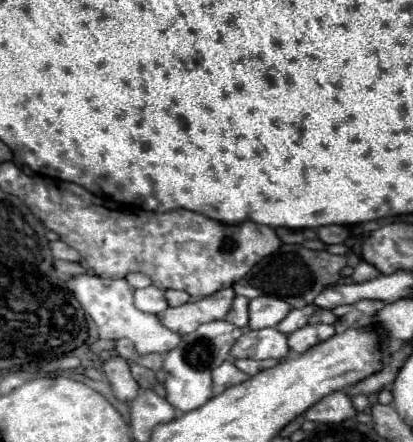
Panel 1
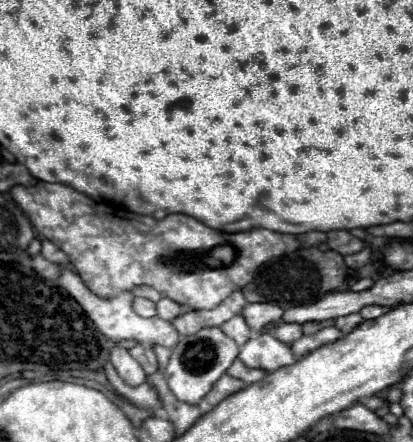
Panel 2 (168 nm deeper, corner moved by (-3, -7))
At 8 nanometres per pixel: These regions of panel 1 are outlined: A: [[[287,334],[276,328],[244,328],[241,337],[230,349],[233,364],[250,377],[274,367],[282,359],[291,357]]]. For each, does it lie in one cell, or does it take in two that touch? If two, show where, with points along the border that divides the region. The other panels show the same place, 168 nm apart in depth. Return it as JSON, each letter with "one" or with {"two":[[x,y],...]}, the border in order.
{"A":{"two":[[233,360],[238,358],[275,358],[278,361]]}}

